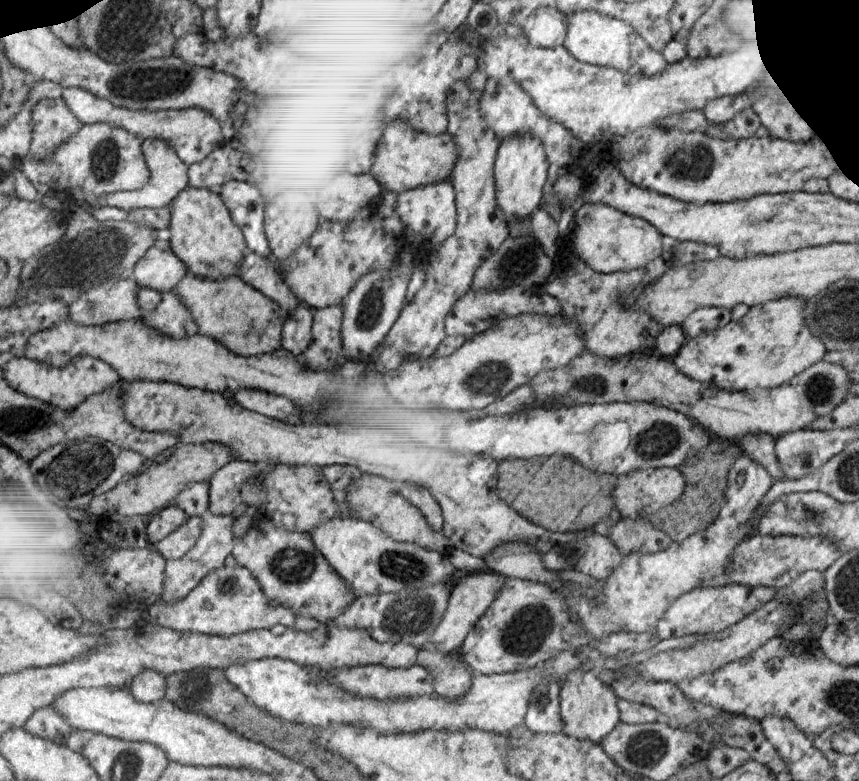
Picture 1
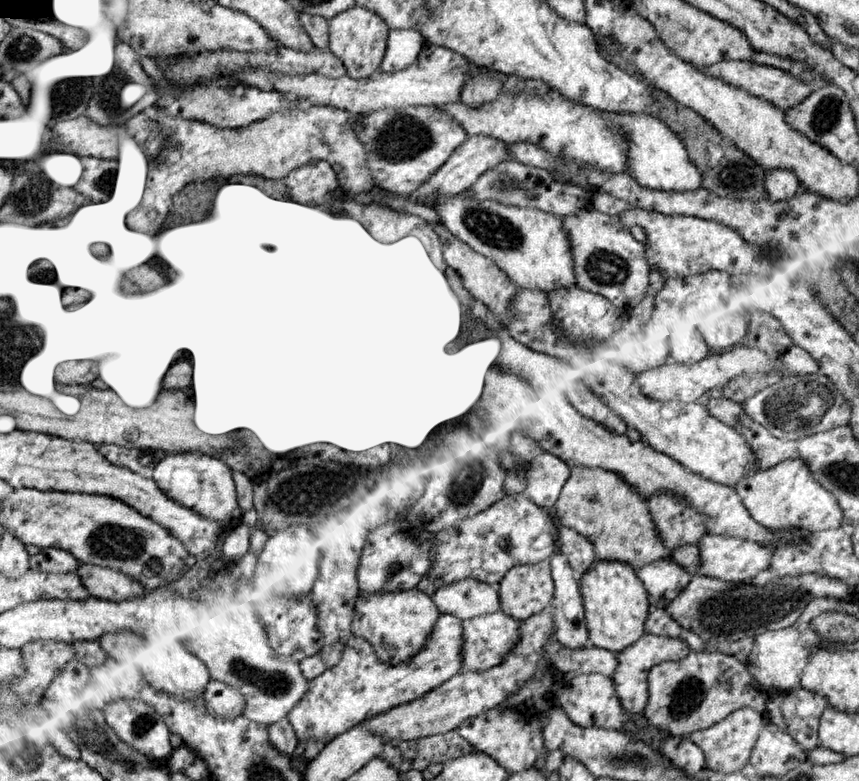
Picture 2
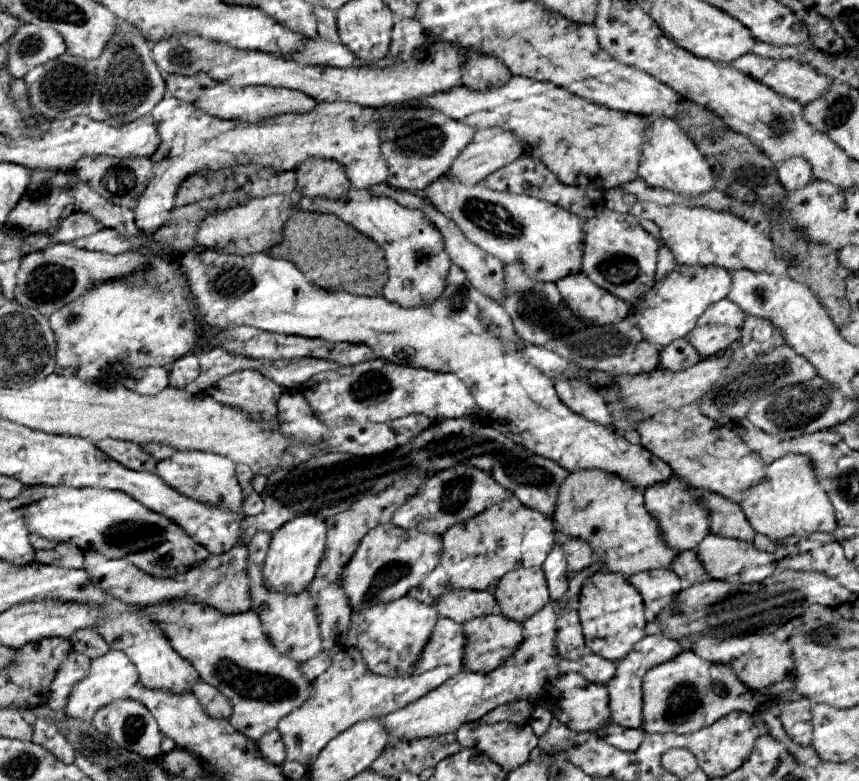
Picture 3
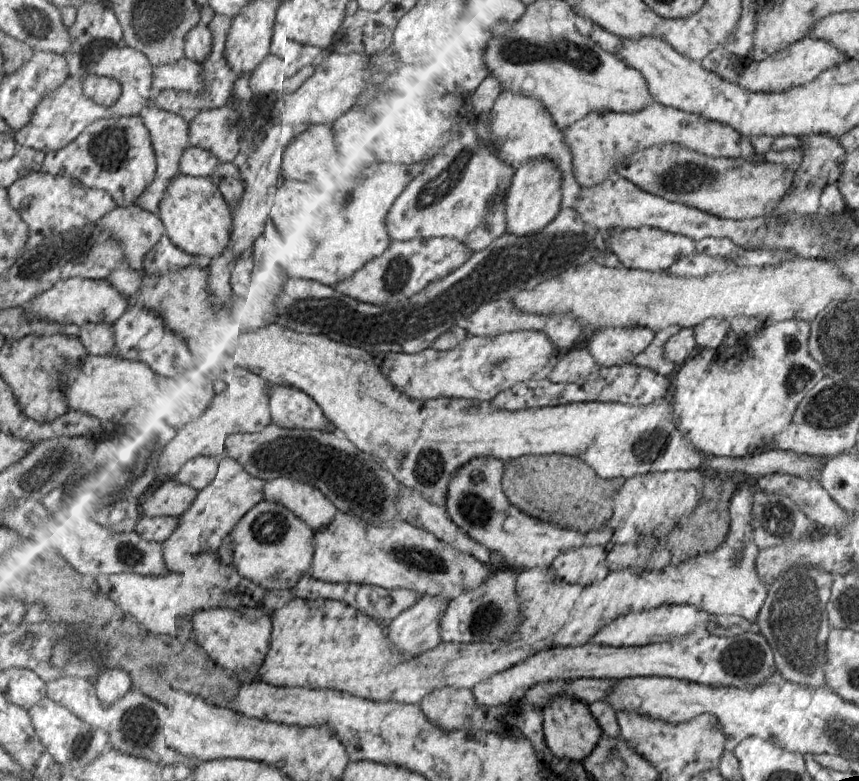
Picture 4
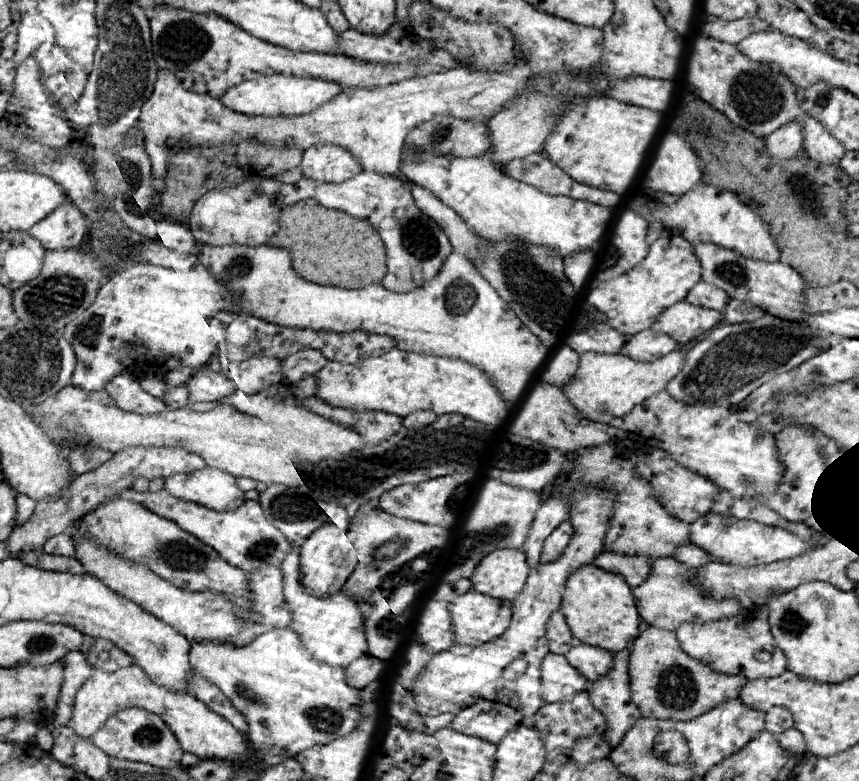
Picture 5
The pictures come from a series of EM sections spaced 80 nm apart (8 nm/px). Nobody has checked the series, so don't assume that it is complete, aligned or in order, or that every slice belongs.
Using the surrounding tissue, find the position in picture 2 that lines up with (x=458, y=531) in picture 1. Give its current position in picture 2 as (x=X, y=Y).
(x=434, y=252)

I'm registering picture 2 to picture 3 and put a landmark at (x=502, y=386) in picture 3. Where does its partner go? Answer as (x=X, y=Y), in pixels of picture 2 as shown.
(x=495, y=391)

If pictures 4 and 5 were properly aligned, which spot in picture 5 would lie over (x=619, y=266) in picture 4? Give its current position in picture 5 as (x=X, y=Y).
(x=248, y=478)

